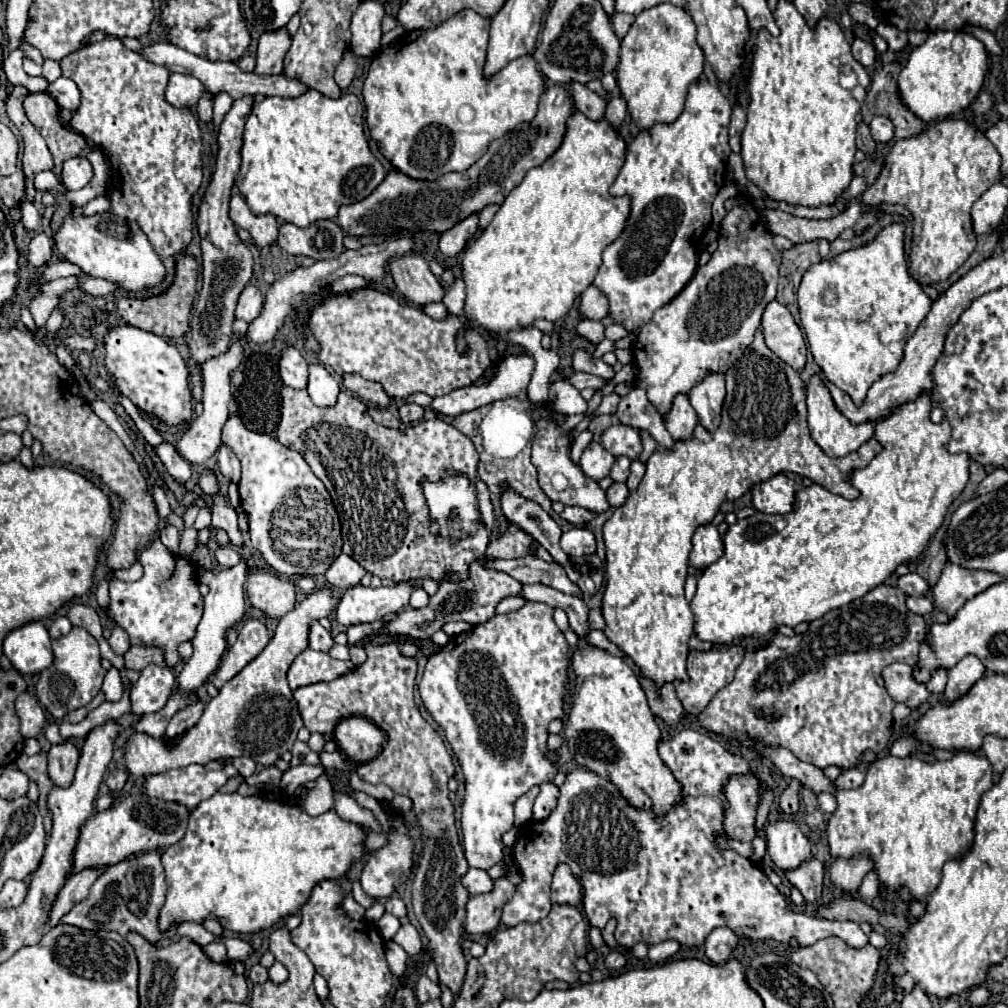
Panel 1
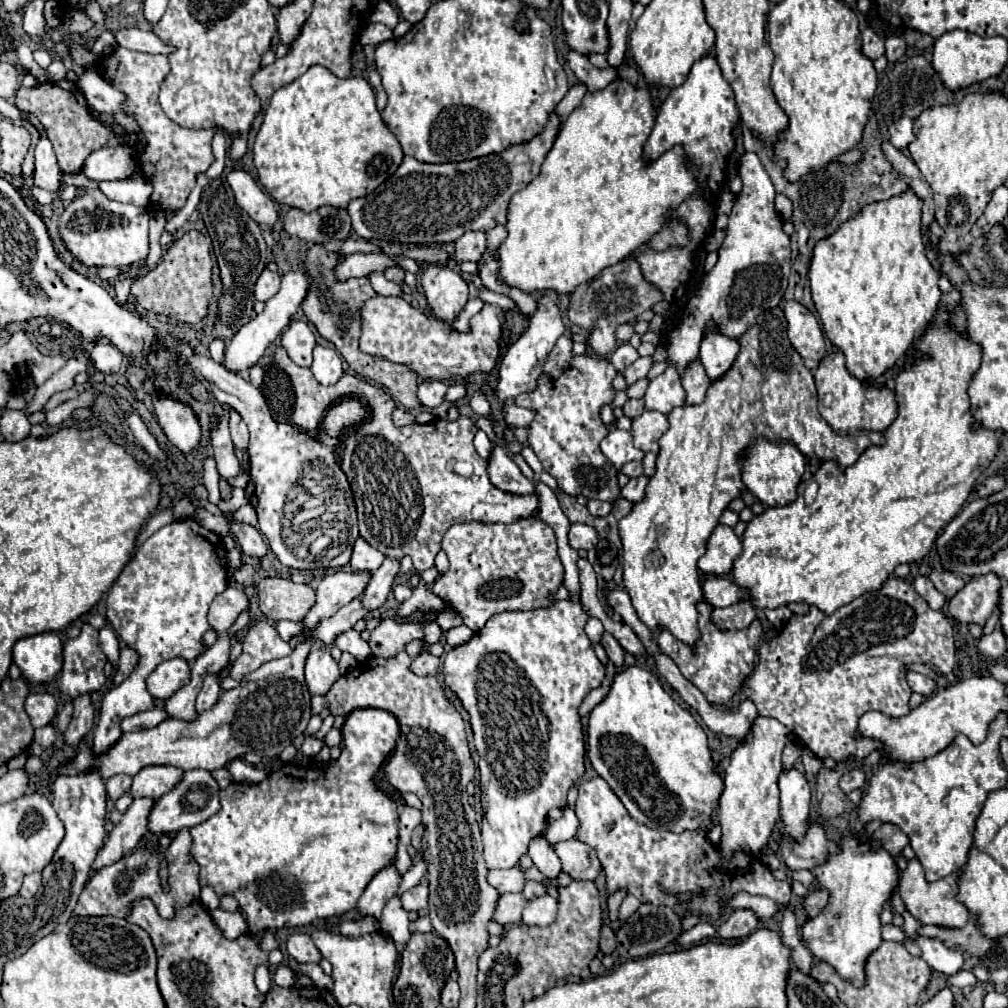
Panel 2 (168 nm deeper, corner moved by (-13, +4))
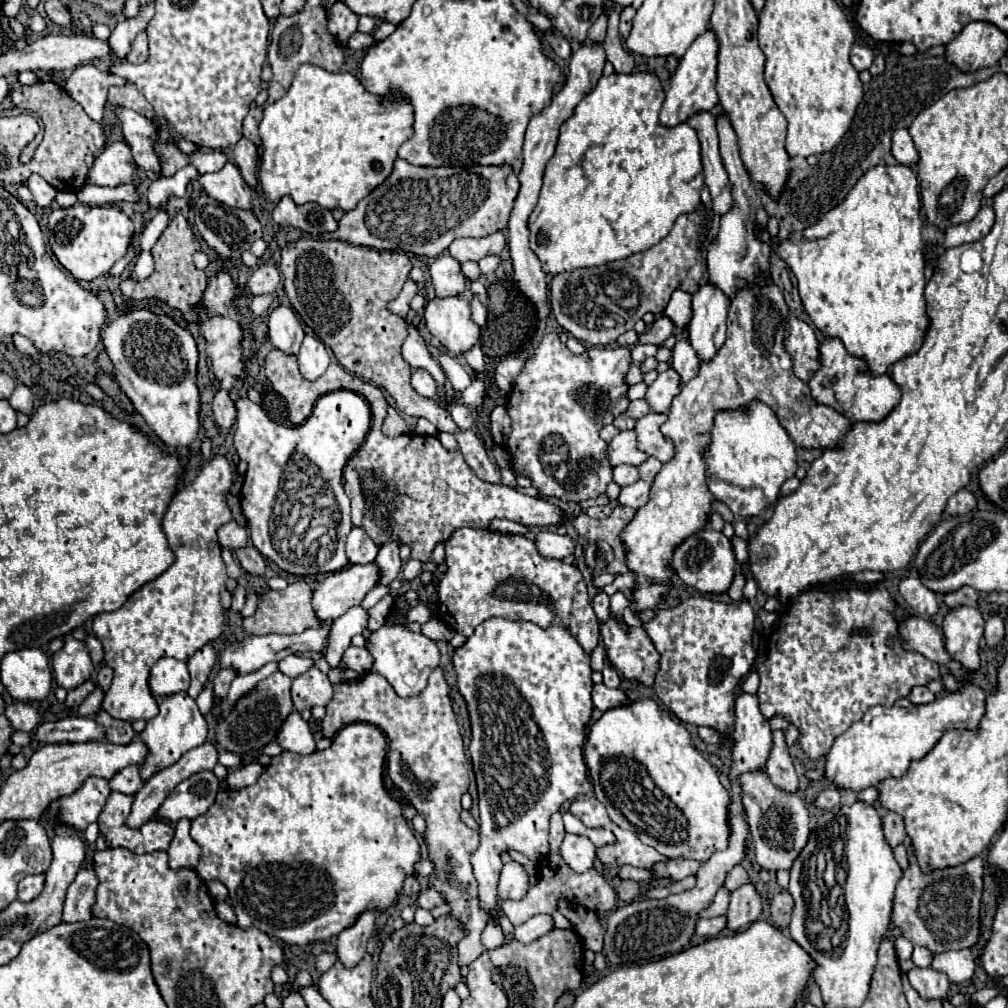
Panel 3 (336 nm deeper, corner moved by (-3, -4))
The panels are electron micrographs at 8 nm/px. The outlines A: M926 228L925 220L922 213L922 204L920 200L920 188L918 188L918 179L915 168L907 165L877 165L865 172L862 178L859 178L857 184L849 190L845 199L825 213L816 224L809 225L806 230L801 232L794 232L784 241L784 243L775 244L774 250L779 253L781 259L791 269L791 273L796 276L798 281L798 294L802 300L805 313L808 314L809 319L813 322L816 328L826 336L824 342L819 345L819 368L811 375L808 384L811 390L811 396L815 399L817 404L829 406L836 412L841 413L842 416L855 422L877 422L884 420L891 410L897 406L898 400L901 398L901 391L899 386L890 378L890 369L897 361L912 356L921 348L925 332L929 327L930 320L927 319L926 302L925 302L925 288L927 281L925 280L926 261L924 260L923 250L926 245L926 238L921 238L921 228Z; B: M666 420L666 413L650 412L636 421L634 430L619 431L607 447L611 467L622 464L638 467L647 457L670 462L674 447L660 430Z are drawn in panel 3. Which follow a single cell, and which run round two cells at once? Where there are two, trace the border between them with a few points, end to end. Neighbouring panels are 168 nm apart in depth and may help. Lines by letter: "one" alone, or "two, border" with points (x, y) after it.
A: two, border (826, 339), (836, 337), (850, 355), (866, 365), (866, 370), (872, 375), (889, 373)
B: two, border (634, 430), (636, 446), (647, 456)

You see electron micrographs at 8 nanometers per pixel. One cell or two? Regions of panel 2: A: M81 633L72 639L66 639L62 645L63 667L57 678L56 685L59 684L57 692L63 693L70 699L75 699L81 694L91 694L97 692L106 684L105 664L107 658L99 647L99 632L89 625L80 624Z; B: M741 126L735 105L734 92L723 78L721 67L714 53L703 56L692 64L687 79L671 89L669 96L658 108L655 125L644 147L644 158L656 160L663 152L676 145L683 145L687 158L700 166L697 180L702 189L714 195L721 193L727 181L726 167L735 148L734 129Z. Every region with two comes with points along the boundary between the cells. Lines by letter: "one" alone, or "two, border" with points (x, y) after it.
A: one
B: one

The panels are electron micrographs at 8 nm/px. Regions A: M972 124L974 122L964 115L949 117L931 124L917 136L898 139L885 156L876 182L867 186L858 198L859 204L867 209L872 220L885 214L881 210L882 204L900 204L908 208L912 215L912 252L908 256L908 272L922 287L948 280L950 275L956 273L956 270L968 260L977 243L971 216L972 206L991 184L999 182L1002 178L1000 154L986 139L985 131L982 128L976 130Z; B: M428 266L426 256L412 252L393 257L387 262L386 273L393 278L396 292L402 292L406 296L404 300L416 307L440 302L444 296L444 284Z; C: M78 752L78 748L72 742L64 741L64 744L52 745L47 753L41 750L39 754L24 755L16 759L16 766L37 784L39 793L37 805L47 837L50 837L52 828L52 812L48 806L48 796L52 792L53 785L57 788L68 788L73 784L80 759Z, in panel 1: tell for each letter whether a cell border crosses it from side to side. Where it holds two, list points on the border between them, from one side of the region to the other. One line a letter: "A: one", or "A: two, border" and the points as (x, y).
A: one
B: one
C: two, border (47, 753), (47, 771), (49, 779), (53, 784)

